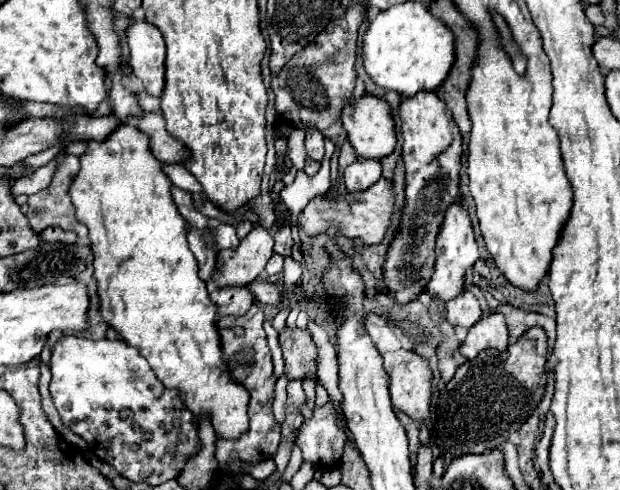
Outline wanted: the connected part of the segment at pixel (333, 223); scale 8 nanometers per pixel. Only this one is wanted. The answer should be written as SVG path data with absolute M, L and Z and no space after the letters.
M380 178L368 192L356 192L356 196L346 194L346 196L336 196L330 198L330 202L324 202L324 196L316 196L308 202L308 206L300 212L298 216L298 228L314 238L322 232L328 232L330 228L334 230L334 236L344 236L350 240L362 240L366 246L378 244L384 238L384 232L390 224L390 214L394 206L394 194L392 194L392 182Z

